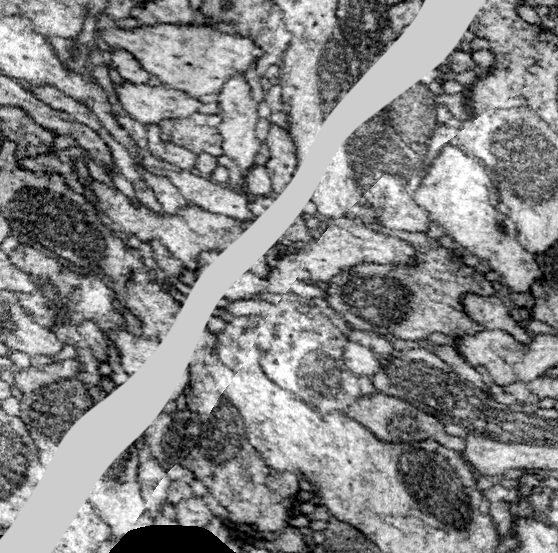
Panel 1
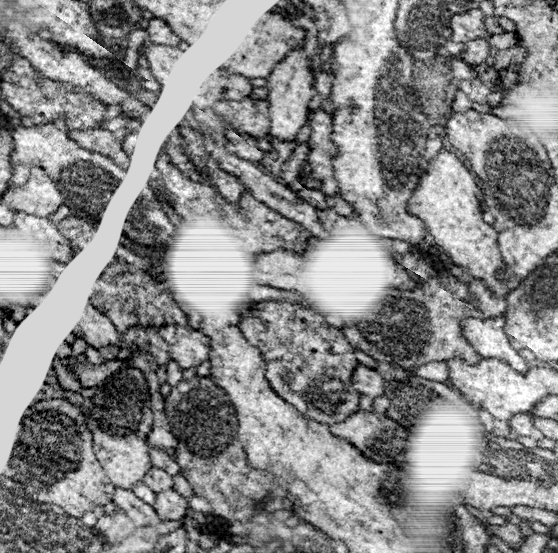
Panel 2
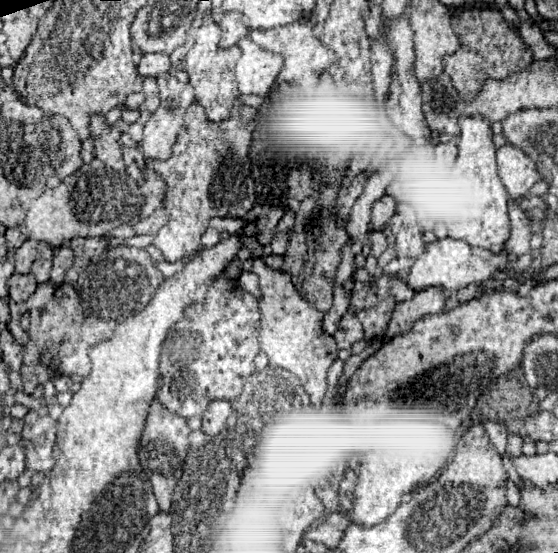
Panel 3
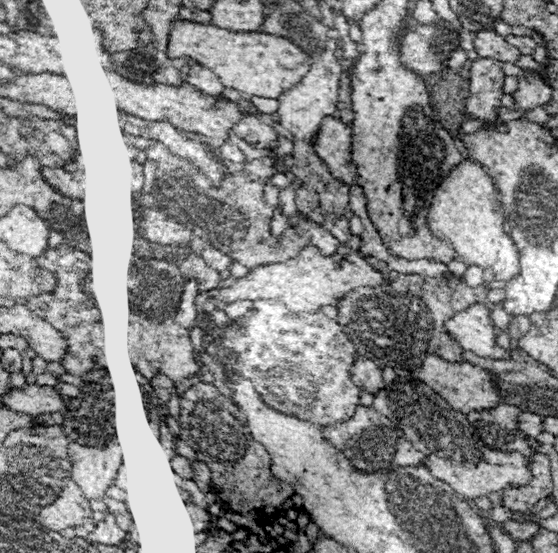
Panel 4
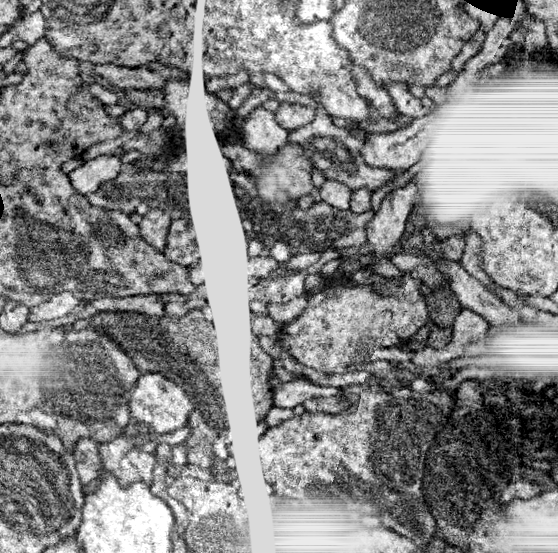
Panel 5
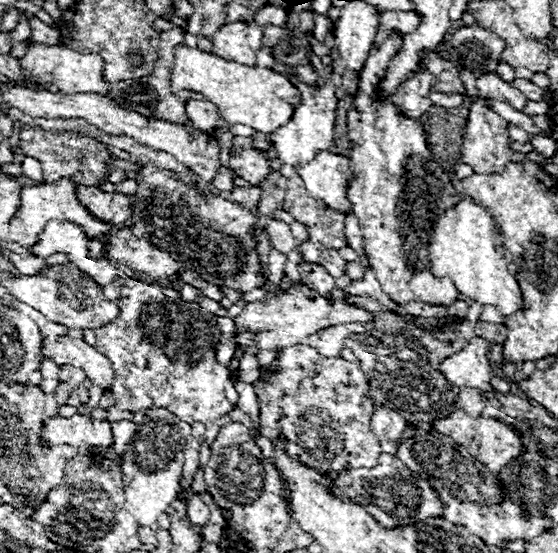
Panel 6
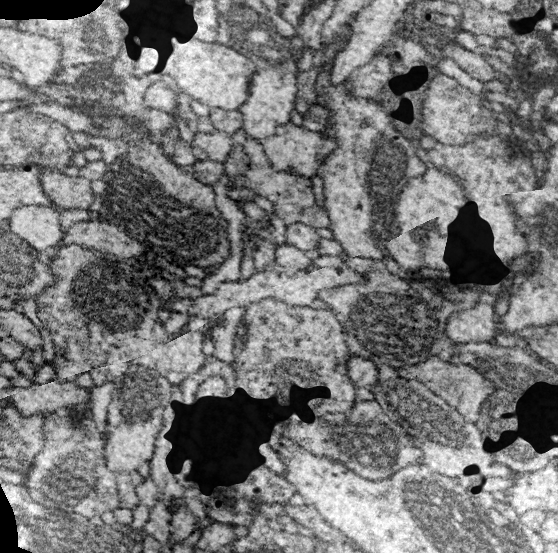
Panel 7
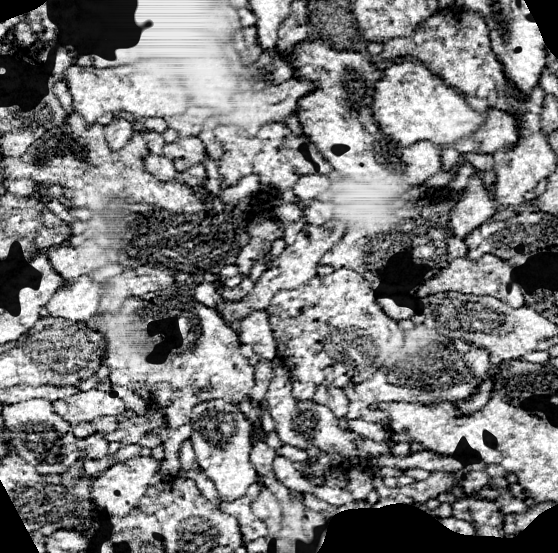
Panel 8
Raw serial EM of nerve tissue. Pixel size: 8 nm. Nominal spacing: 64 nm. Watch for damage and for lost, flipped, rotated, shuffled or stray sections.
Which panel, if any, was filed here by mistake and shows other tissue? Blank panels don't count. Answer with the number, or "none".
5

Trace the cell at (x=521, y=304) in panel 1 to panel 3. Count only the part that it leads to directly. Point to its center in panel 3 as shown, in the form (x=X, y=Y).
(x=327, y=533)

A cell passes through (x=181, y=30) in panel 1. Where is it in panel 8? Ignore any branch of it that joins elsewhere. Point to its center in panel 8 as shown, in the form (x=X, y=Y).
(x=151, y=87)

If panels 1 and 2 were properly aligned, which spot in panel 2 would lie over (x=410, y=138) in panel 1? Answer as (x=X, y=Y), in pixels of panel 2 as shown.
(x=434, y=120)

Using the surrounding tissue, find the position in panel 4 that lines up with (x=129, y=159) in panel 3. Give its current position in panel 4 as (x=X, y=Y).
(x=69, y=382)

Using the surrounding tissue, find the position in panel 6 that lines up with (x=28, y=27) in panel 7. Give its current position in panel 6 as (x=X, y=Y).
(x=67, y=42)

